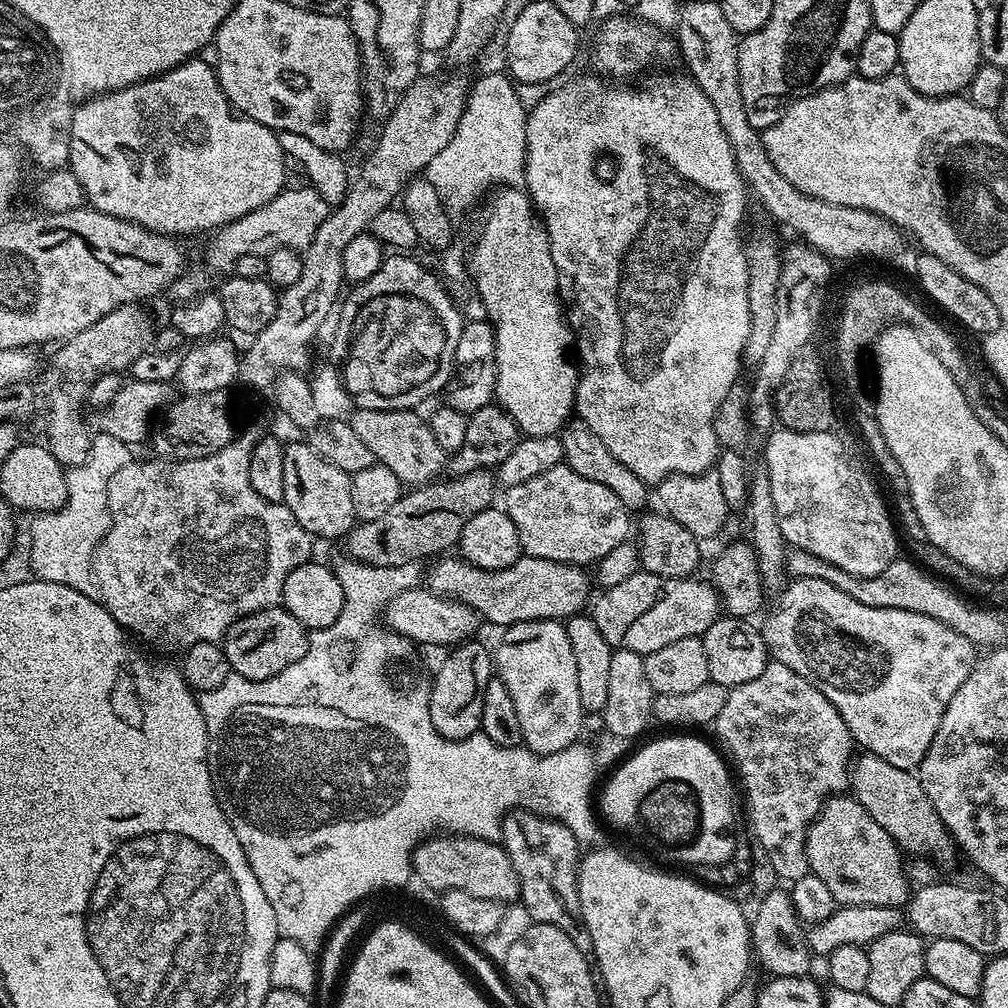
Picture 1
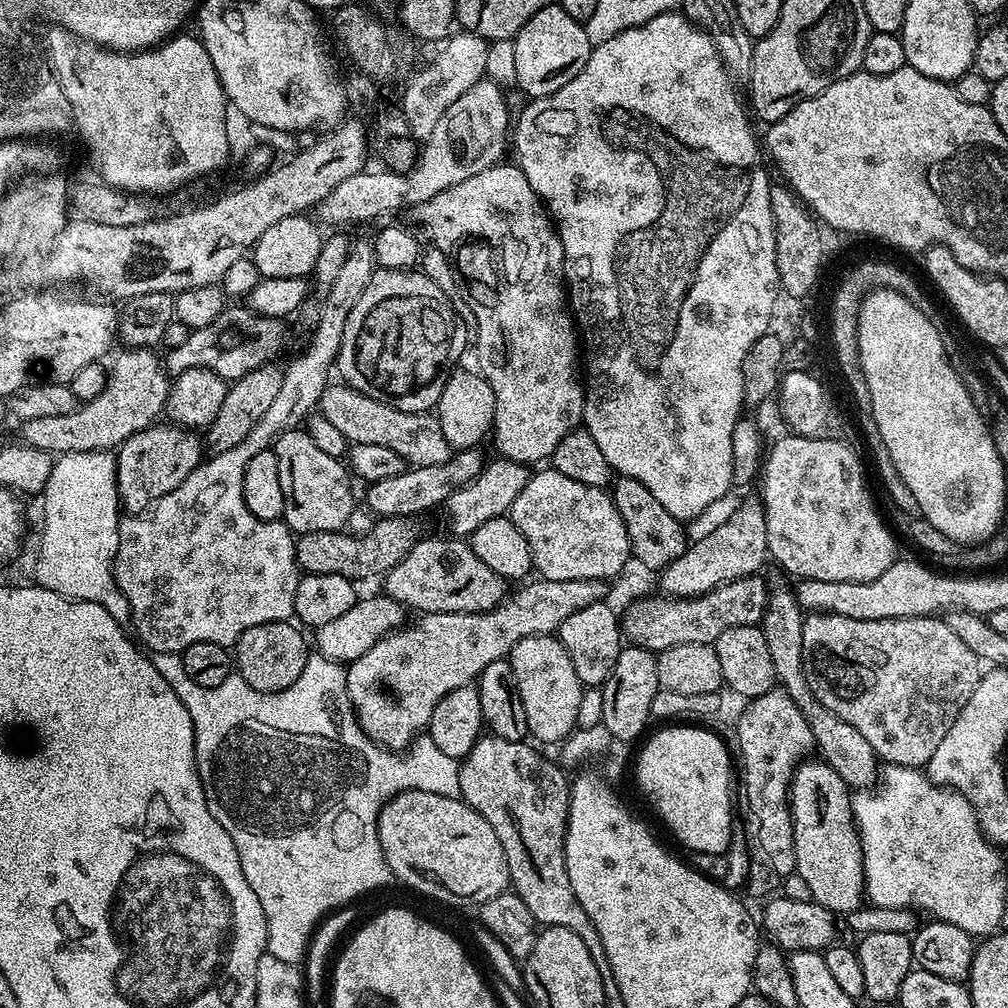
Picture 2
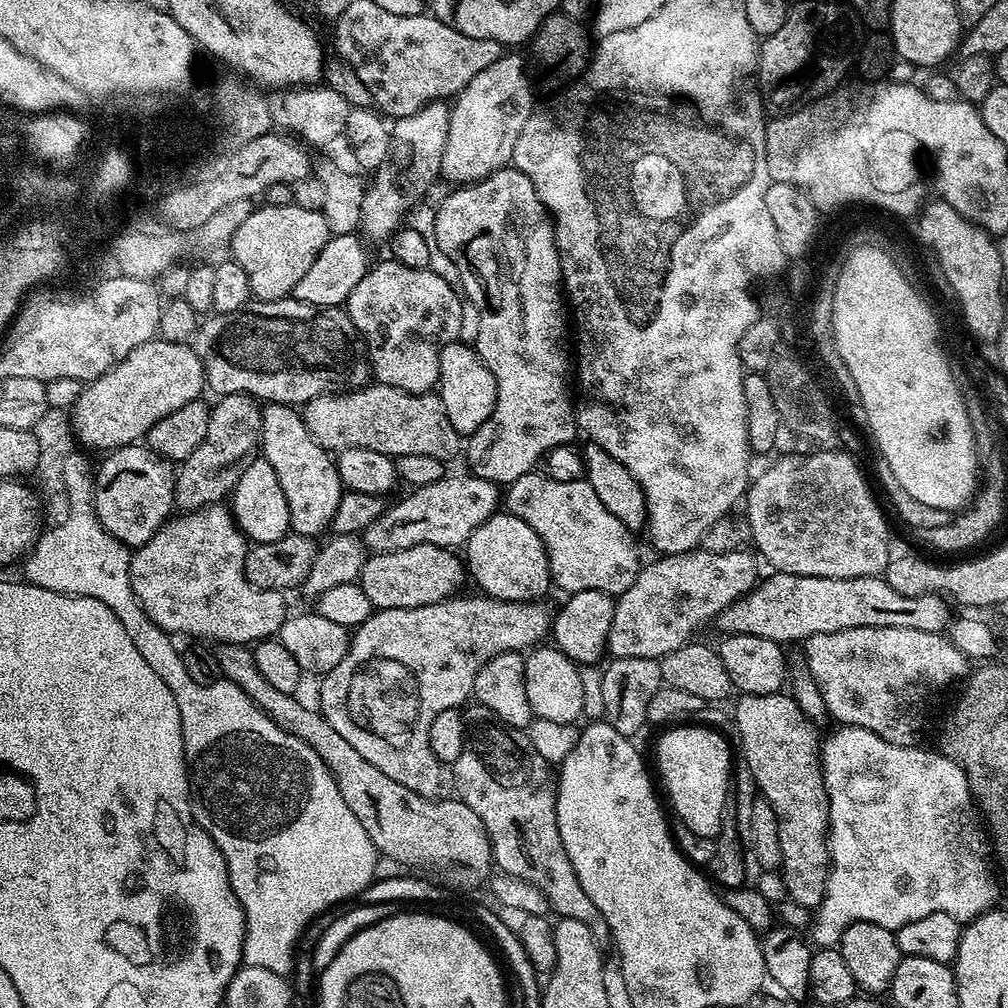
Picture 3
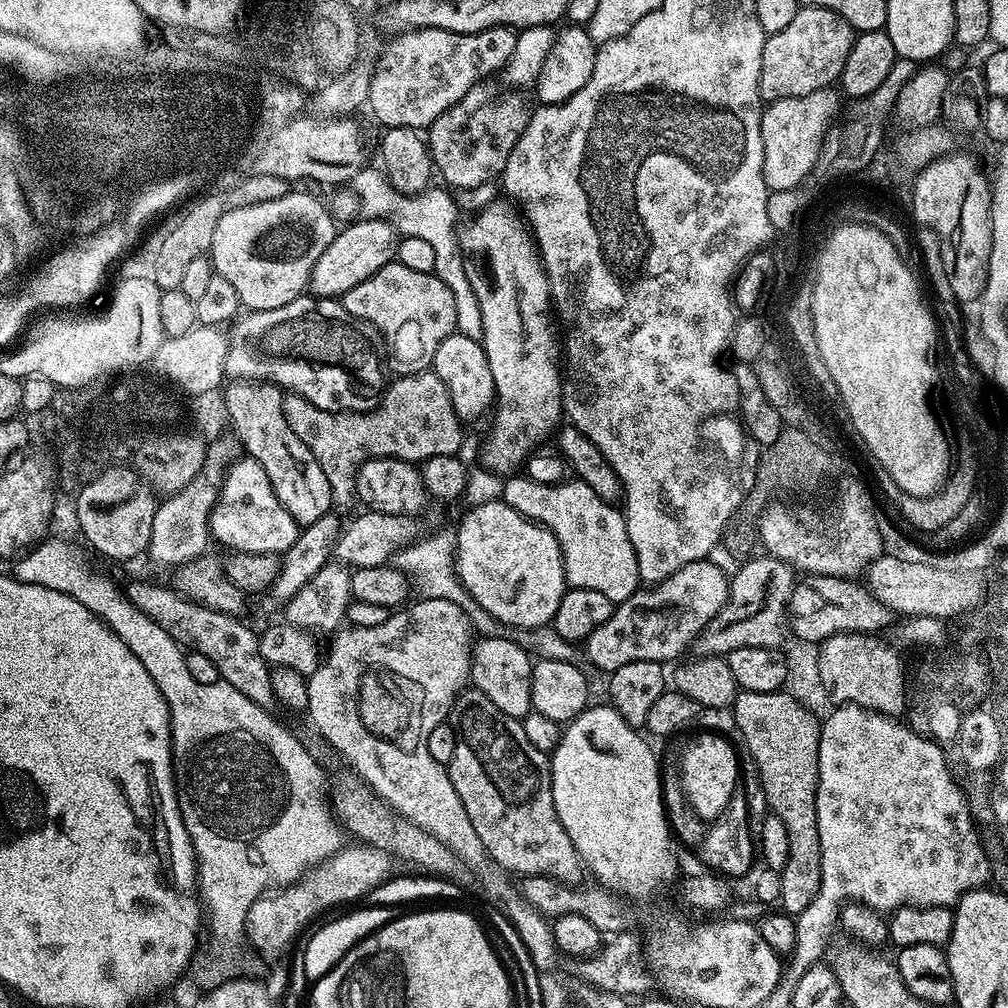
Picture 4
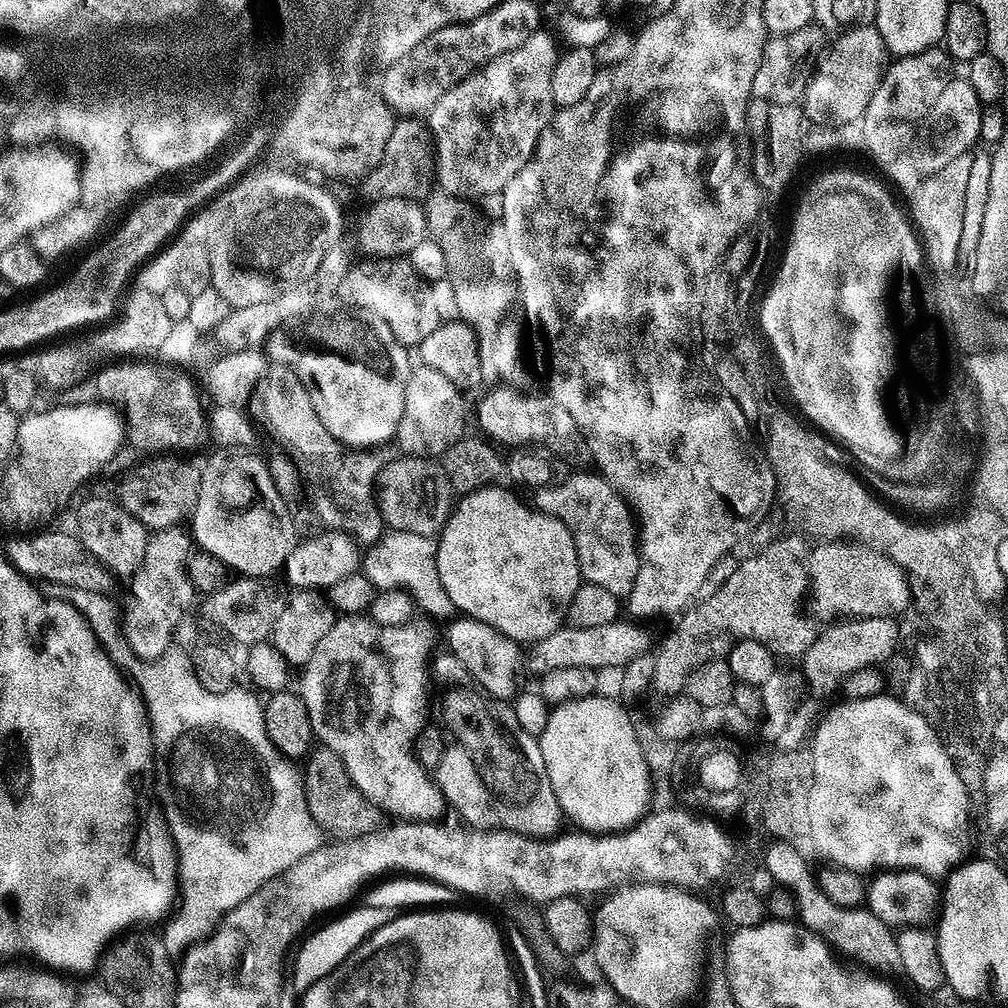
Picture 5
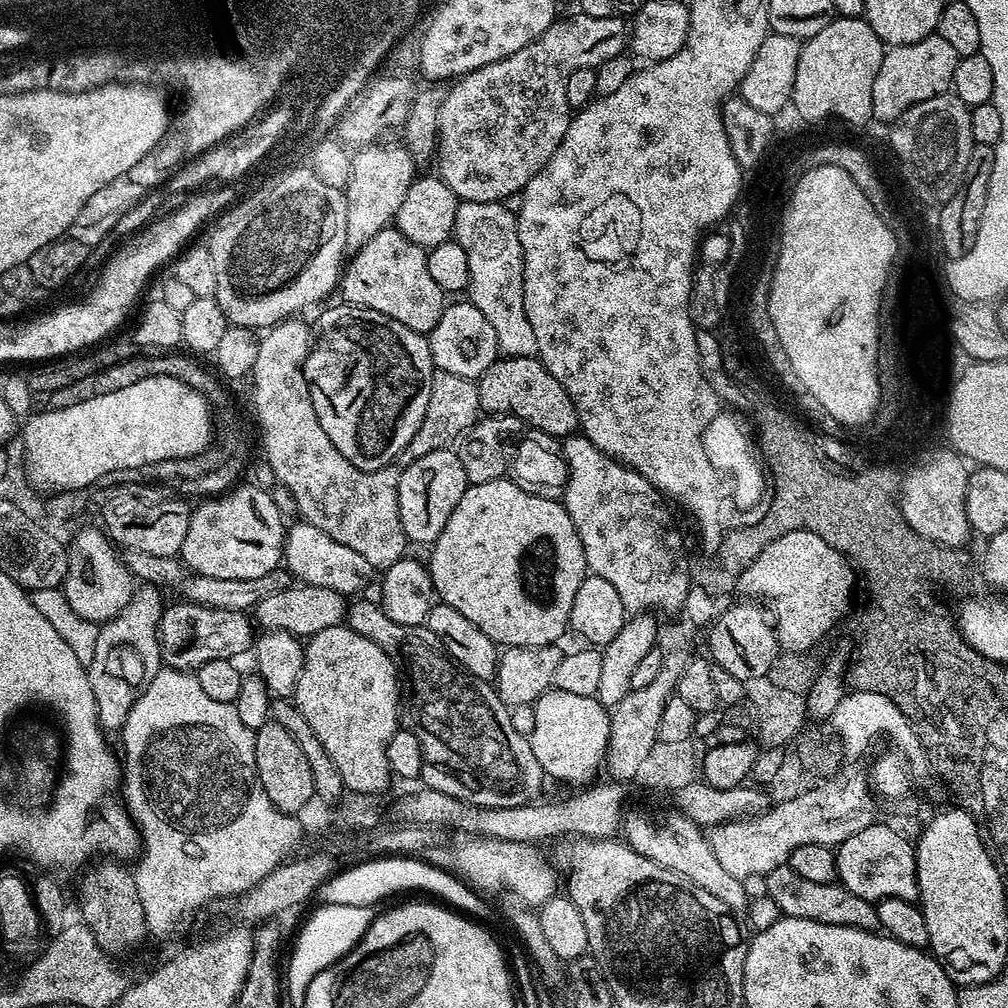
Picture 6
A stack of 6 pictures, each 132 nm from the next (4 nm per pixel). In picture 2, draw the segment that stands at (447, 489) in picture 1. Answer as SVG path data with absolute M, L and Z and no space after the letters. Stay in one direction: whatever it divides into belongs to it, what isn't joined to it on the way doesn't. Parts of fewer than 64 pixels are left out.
M385 516L377 519L373 528L364 535L353 535L347 531L305 532L296 542L296 563L305 573L342 574L342 578L361 582L367 576L383 578L398 562L406 558L418 539L412 529L413 521L402 516Z

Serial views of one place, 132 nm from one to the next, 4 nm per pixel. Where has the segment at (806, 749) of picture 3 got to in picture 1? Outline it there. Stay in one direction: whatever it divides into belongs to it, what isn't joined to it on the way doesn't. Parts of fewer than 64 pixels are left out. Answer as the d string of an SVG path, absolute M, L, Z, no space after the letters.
M836 794L825 800L823 808L816 815L816 820L808 827L806 838L806 854L808 855L808 867L810 872L822 878L830 894L834 894L837 905L840 906L890 906L900 908L907 905L910 895L908 888L908 876L904 873L904 860L902 849L858 801L848 794Z

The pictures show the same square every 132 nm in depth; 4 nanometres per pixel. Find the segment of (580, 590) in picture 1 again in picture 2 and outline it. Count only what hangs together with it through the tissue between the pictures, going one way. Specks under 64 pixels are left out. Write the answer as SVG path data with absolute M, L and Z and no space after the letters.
M447 538L448 540L424 540L417 539L412 549L406 554L398 566L394 566L388 571L388 575L383 577L383 595L394 598L405 609L417 608L417 613L426 612L485 612L494 606L498 606L506 598L506 582L482 558L474 554L471 543L460 538Z

